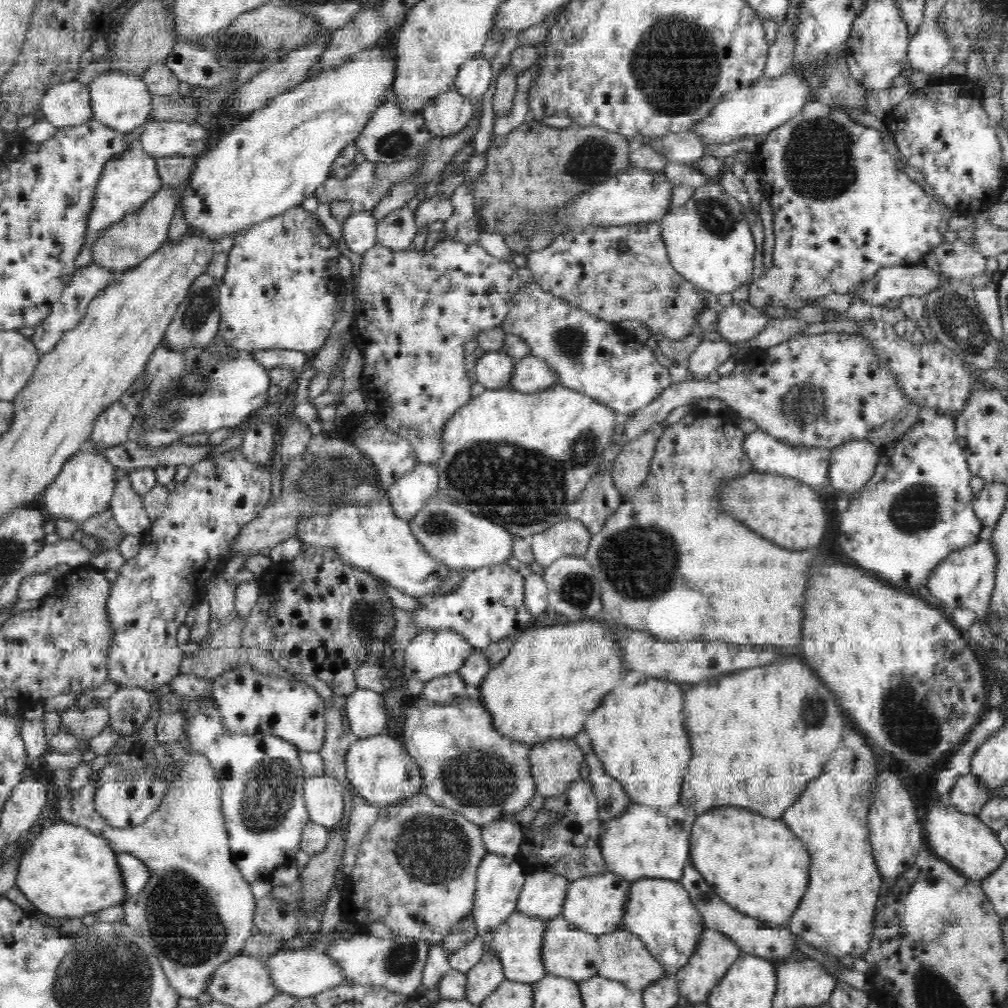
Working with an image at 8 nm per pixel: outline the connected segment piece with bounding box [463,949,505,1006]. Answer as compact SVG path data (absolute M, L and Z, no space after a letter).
M485 950L480 962L467 973L467 990L463 998L468 1002L481 1006L484 998L488 998L505 979L502 962L492 950Z

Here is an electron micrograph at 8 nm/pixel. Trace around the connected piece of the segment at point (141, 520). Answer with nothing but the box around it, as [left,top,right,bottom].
[109,472,151,537]

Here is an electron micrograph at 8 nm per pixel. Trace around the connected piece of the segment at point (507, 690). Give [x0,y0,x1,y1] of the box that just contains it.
[475,620,628,749]

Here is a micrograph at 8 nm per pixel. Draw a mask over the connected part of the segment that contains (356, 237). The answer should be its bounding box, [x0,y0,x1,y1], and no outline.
[342,209,377,255]

